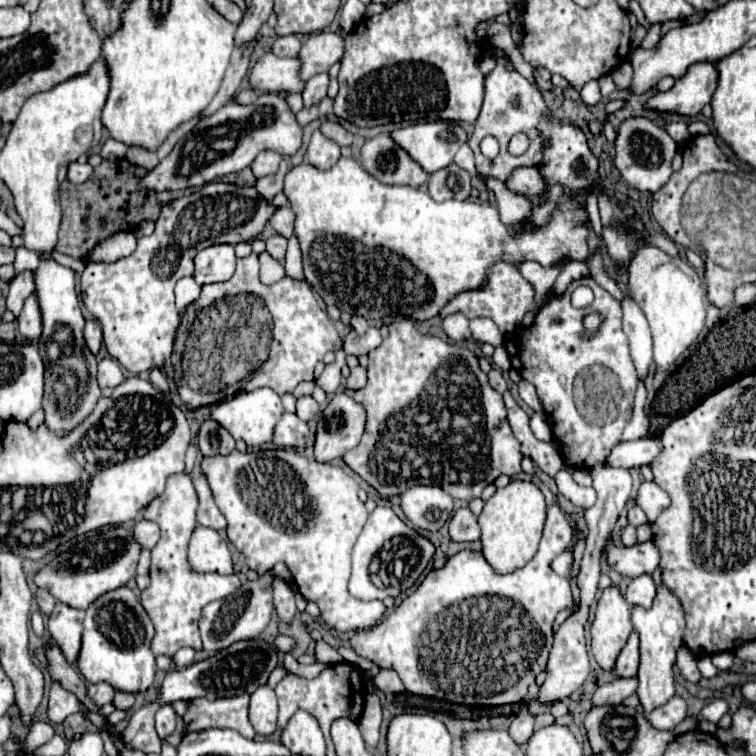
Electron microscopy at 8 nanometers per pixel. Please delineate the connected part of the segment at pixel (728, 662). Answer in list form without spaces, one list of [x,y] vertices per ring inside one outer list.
[[[732,652],[715,653],[711,655],[712,663],[720,670],[729,670],[734,664],[734,654]]]

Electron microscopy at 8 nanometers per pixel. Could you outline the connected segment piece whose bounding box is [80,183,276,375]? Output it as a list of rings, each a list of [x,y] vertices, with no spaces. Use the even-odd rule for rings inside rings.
[[[206,183],[192,195],[162,203],[154,233],[150,237],[140,237],[138,247],[130,257],[118,259],[114,263],[90,263],[82,273],[82,301],[104,329],[106,351],[134,375],[164,365],[172,355],[176,329],[180,325],[180,317],[174,307],[174,285],[178,279],[190,277],[194,273],[196,253],[218,243],[236,245],[256,239],[274,211],[276,207],[266,203],[254,187],[236,187],[226,183]]]

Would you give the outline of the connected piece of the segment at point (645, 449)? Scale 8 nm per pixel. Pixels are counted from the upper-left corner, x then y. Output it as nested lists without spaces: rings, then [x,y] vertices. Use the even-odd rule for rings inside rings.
[[[652,437],[626,439],[626,441],[622,439],[621,442],[624,443],[612,447],[612,451],[608,455],[610,467],[634,469],[634,467],[640,467],[640,465],[650,465],[652,459],[660,453],[660,443]]]

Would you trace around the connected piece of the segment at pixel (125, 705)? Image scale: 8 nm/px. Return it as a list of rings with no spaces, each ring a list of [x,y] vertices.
[[[116,693],[116,697],[114,697],[114,705],[118,707],[118,709],[126,709],[126,711],[130,711],[132,709],[132,705],[134,705],[134,699],[136,699],[136,695],[134,693]]]

